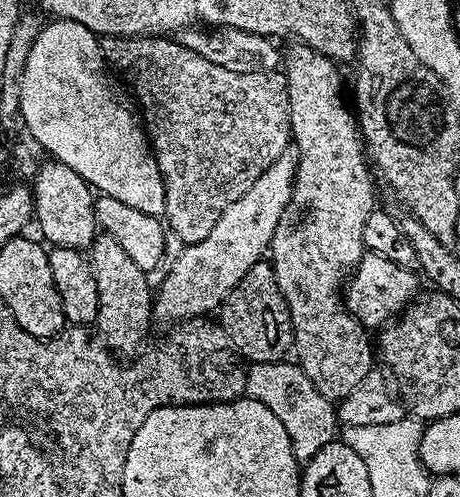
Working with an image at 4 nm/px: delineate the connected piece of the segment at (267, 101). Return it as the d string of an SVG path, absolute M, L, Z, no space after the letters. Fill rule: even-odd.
M105 36L99 40L99 49L103 51L103 59L129 85L130 91L133 93L134 99L141 109L141 116L148 141L155 154L157 166L163 175L165 198L167 199L165 202L166 227L170 229L173 236L173 231L175 231L176 238L183 240L182 243L184 245L201 242L201 238L207 237L209 230L213 230L213 226L217 226L217 218L221 218L221 214L225 214L225 210L229 210L229 206L233 206L233 202L237 202L237 198L241 198L241 194L245 194L245 190L249 190L249 186L253 186L253 182L257 182L257 178L261 178L261 174L265 174L265 170L269 170L272 162L279 158L283 152L288 151L291 142L291 107L289 106L286 75L279 70L263 71L258 68L244 70L215 64L215 62L209 62L208 59L203 58L200 54L196 54L193 50L179 45L174 38L160 38L157 36Z

